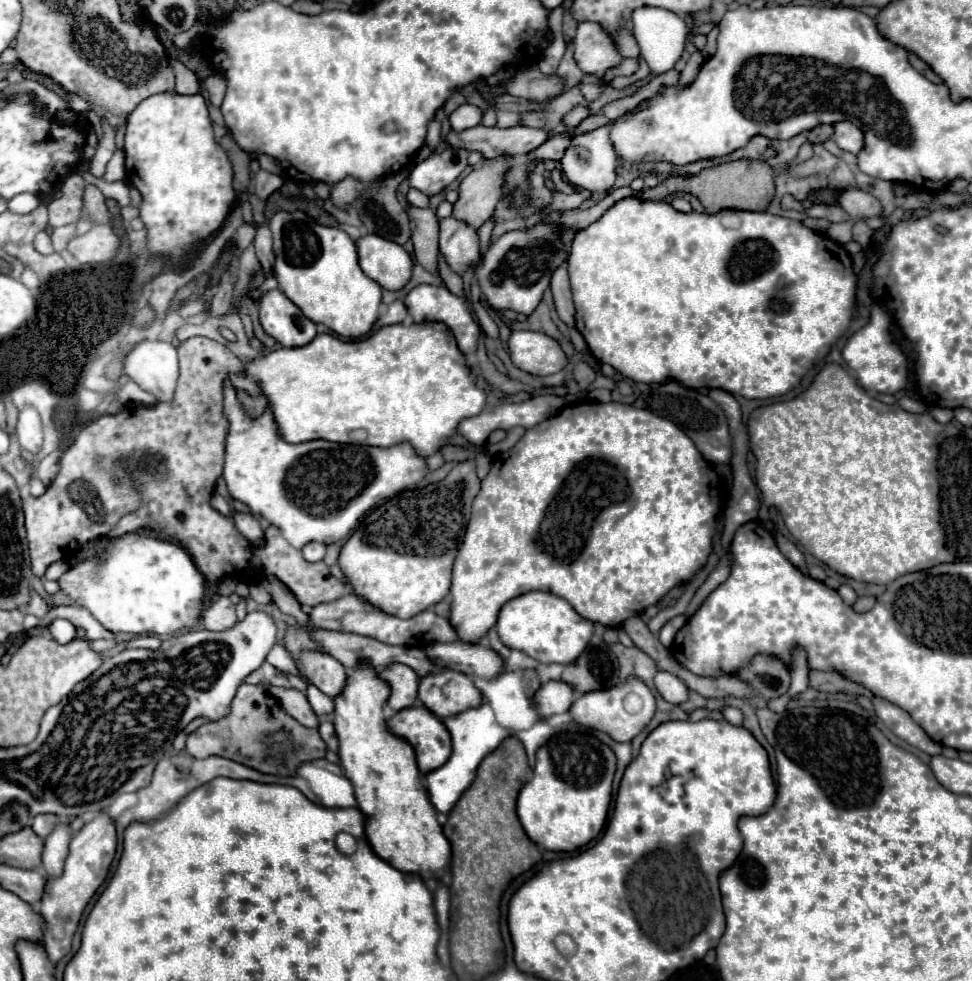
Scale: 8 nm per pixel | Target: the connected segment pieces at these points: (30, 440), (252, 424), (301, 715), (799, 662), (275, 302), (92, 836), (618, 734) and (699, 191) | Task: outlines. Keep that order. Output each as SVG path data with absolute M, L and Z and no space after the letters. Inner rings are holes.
M24 406L20 410L18 424L16 424L16 436L18 436L20 446L28 450L30 454L36 454L42 448L42 422L34 406Z
M228 384L224 388L224 414L230 422L230 432L226 436L222 476L230 496L280 528L294 548L304 548L312 540L332 544L346 538L360 516L380 500L414 488L430 472L426 458L416 454L408 442L390 448L350 446L328 440L288 444L280 440L274 416L266 410L260 418L250 420Z
M268 686L266 688L268 694L272 694L272 698L276 698L280 702L280 706L286 710L288 716L292 716L294 720L298 720L302 726L306 728L316 728L318 726L318 718L312 712L306 696L294 688L276 688L276 686Z
M794 650L794 656L792 656L792 684L790 684L790 690L788 694L790 696L798 696L802 692L806 692L808 688L808 666L806 666L806 652L804 650Z
M280 288L270 290L262 296L260 322L262 328L272 338L276 338L276 342L288 348L304 346L318 334L316 324L310 322Z
M102 812L102 816L88 822L72 838L64 874L58 878L46 880L44 896L40 900L40 914L44 920L44 946L46 946L48 958L52 962L58 962L62 956L66 956L70 952L72 936L78 928L82 912L84 912L86 904L90 902L90 898L96 894L96 890L106 880L114 854L116 854L116 828L114 828L112 818Z
M630 676L626 678L626 682L612 686L612 690L594 690L592 694L578 696L570 712L578 724L602 730L610 734L616 742L630 742L648 726L648 722L656 714L656 698L640 678Z
M724 162L712 168L704 168L694 176L668 176L656 188L642 190L642 198L646 200L662 200L672 192L690 192L694 194L708 214L716 214L720 210L750 210L750 212L764 212L768 202L774 196L774 170L768 162Z

